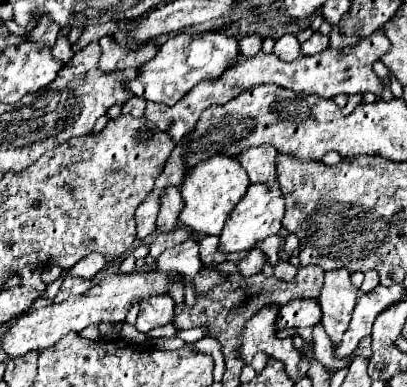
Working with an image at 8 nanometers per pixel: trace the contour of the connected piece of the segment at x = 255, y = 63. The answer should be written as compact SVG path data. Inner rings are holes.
M375 31L373 35L361 39L361 43L357 43L351 49L343 49L343 51L325 49L323 53L317 53L311 57L301 55L291 63L281 61L275 55L263 53L263 51L259 51L255 57L239 55L237 63L233 63L233 67L229 71L225 71L225 75L221 75L221 79L199 83L193 91L189 91L189 95L185 95L185 99L181 99L181 103L175 103L173 107L161 107L161 103L147 103L145 119L155 123L161 131L165 131L171 139L175 139L179 143L183 139L183 135L189 133L191 127L197 123L203 109L207 109L211 105L223 105L229 99L233 99L237 93L263 85L263 83L281 85L295 93L301 93L301 91L315 93L323 99L333 99L335 95L341 95L341 93L367 93L367 91L381 95L383 83L377 79L377 75L373 71L373 63L379 61L379 55L385 51L389 51L389 39L385 37L383 31Z

